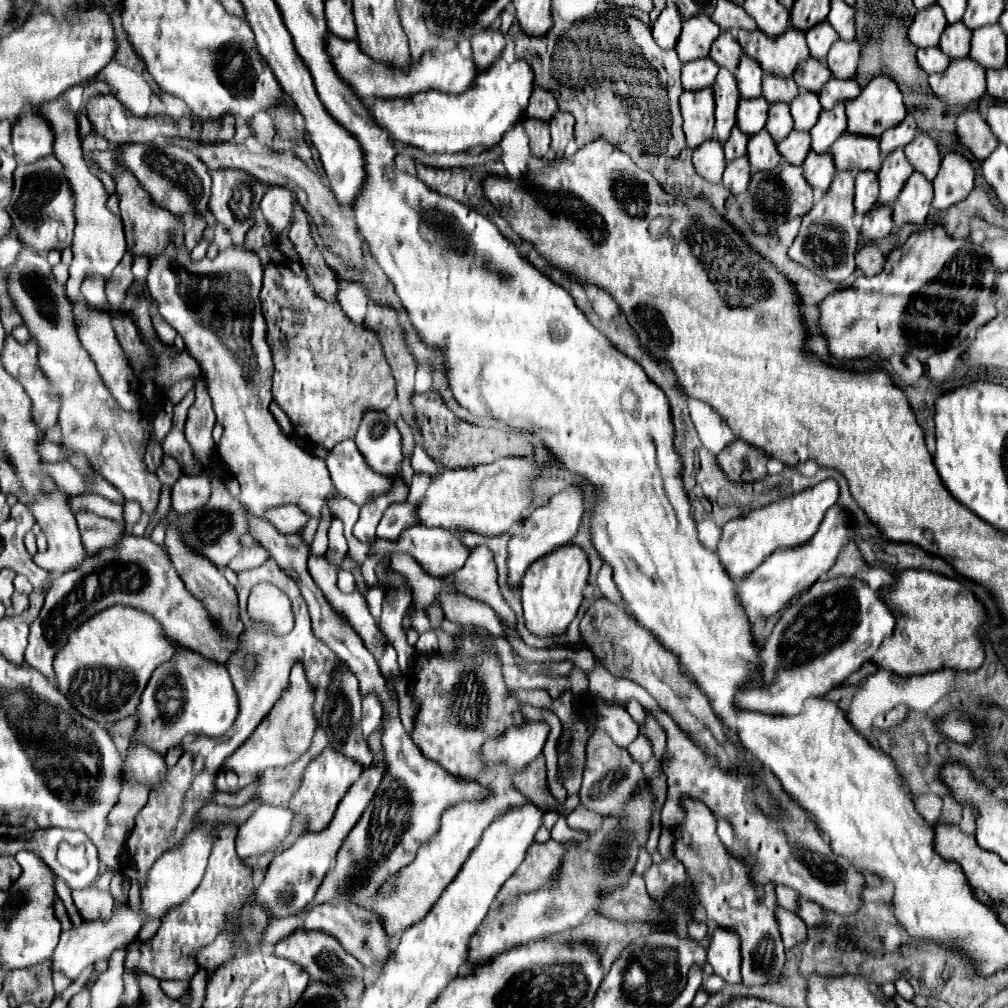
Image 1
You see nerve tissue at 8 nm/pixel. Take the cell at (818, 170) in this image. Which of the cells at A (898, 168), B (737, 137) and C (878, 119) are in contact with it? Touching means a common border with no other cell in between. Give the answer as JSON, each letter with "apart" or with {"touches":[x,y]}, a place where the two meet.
{"A":"apart","B":"apart","C":"apart"}

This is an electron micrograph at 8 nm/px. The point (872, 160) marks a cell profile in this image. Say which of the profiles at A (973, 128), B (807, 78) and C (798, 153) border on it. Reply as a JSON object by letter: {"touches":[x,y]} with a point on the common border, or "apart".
{"A":"apart","B":"apart","C":"apart"}

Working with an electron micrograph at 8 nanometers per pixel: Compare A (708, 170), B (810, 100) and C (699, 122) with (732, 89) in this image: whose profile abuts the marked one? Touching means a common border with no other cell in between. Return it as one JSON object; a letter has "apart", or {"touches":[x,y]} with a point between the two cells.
{"A":{"touches":[718,140]},"B":"apart","C":{"touches":[714,111]}}

